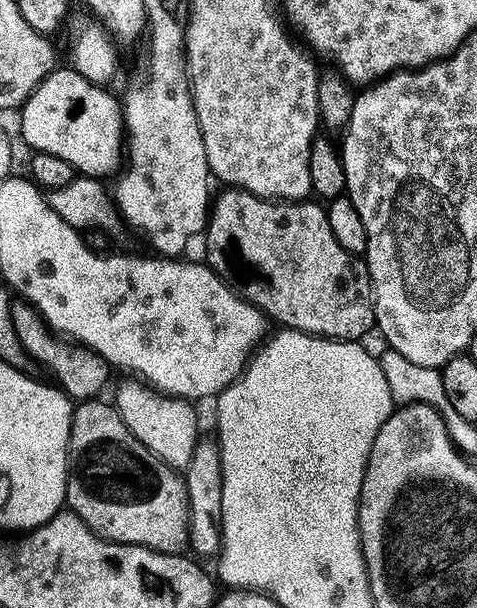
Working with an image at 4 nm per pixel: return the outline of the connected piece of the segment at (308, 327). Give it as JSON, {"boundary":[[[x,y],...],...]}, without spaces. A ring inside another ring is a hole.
{"boundary":[[[221,188],[221,193],[215,194],[210,205],[210,216],[206,226],[206,238],[208,237],[208,257],[206,264],[215,271],[220,278],[231,287],[243,301],[259,309],[265,318],[277,321],[277,326],[286,329],[297,329],[299,333],[313,333],[315,337],[334,337],[337,339],[364,339],[368,332],[374,329],[376,324],[375,307],[372,302],[372,280],[368,270],[367,260],[350,254],[338,239],[334,239],[334,231],[330,231],[330,219],[328,210],[319,200],[312,199],[269,199],[259,193],[251,193],[246,189]]]}

